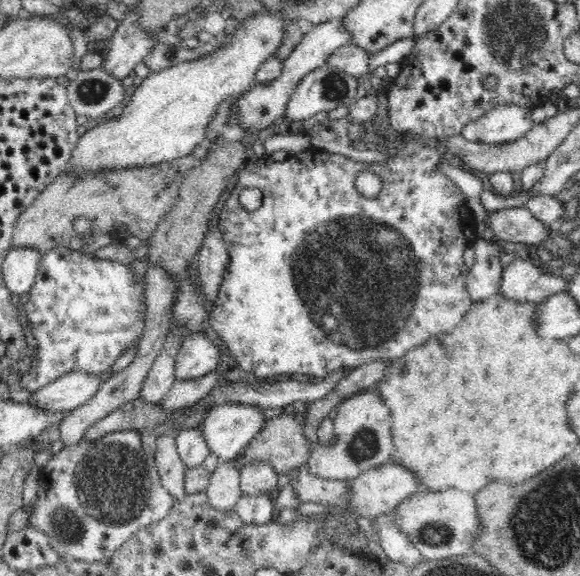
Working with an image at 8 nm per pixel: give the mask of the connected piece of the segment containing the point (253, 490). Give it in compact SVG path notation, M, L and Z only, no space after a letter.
M254 461L240 467L241 493L258 496L272 494L278 483L277 472L265 461Z

